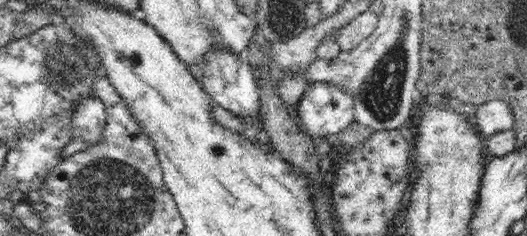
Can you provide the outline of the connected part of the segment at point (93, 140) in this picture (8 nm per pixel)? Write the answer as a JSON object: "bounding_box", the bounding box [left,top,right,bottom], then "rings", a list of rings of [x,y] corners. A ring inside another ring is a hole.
{"bounding_box":[68,96,106,148],"rings":[[[84,96],[78,100],[68,114],[70,142],[82,140],[86,148],[100,142],[100,136],[106,130],[106,106],[96,96]]]}

